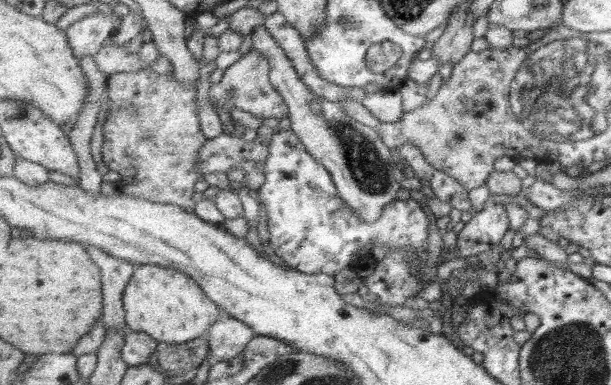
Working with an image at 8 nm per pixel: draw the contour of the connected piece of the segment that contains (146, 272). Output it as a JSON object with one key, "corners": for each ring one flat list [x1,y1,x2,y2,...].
{"corners":[[148,264,140,266,130,282,126,296,128,325,137,332,150,334,159,343,182,344,208,337,212,326,225,315,192,276,176,268]]}

